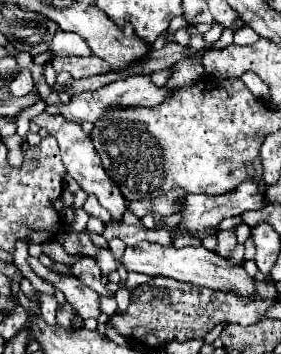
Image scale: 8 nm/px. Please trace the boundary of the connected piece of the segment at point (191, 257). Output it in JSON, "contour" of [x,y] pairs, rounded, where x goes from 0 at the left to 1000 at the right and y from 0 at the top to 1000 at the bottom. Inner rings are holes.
{"contour":[[[502,684],[495,695],[452,695],[438,712],[438,729],[409,729],[402,712],[388,701],[352,701],[345,729],[331,729],[338,746],[352,751],[359,774],[388,780],[395,768],[409,768],[431,746],[452,757],[452,768],[488,768],[488,774],[523,774],[523,780],[601,780],[644,797],[687,797],[751,819],[829,819],[851,836],[893,836],[907,831],[907,808],[893,780],[865,763],[865,751],[829,751],[815,746],[815,734],[772,723],[765,712],[744,712],[722,695],[658,695],[658,701],[630,701],[616,689],[559,689],[559,684]]]}

